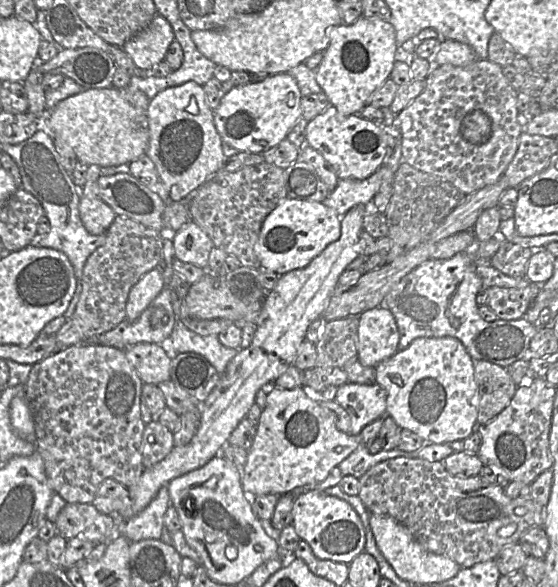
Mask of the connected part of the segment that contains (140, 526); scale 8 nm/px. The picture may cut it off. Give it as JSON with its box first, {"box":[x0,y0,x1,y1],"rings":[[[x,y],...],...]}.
{"box":[117,486,170,543],"rings":[[[164,486],[142,512],[126,521],[117,521],[117,530],[131,543],[147,539],[160,540],[164,516],[170,505],[170,495],[167,486]]]}

